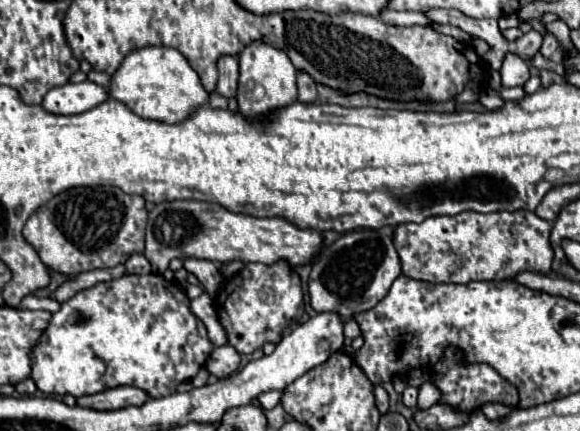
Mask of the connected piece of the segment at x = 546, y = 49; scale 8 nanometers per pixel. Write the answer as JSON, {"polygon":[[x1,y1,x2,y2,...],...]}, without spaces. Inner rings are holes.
{"polygon":[[546,34,546,36,544,36,544,44,542,44,542,48,540,48,540,54,550,60,552,54,556,52,556,48,560,48,558,40,556,40,552,34]]}

